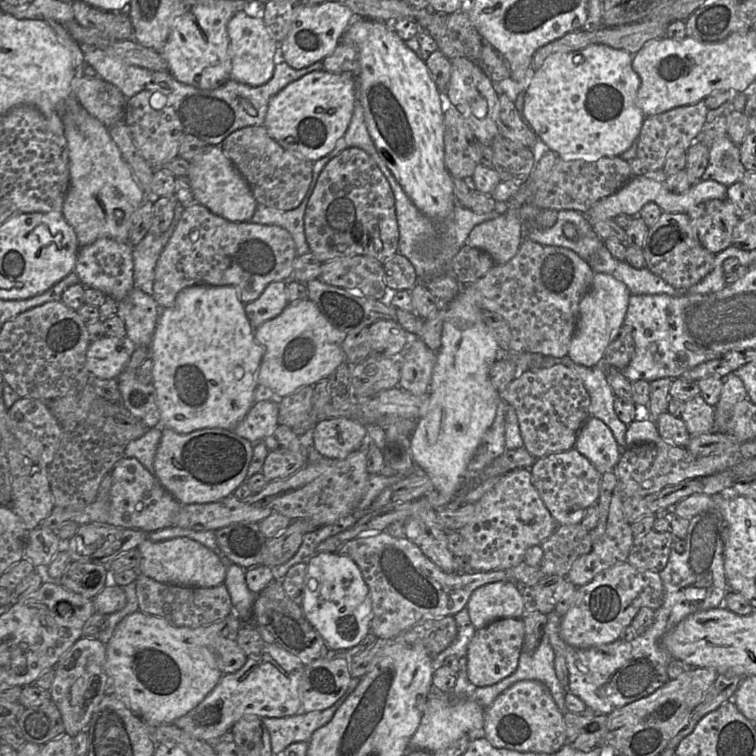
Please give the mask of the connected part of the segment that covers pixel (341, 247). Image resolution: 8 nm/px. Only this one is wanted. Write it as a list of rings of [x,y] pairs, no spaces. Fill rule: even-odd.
[[[349,147],[327,162],[309,198],[304,230],[310,251],[322,263],[341,257],[367,255],[383,264],[397,252],[399,228],[394,194],[367,152]]]

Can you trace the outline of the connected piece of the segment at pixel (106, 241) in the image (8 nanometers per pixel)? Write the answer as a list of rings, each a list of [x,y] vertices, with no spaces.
[[[100,238],[81,246],[74,272],[84,287],[101,290],[106,297],[120,302],[135,287],[133,247],[128,242],[118,242],[111,238]]]

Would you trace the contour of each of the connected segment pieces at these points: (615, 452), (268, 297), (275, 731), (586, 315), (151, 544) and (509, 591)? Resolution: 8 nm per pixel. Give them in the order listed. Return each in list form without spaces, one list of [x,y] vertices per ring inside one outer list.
[[[592,416],[580,429],[574,448],[602,475],[614,471],[622,455],[611,429],[602,420]]]
[[[286,281],[269,283],[261,295],[245,304],[245,313],[254,329],[277,317],[288,305]]]
[[[352,677],[346,692],[331,707],[282,718],[261,718],[270,735],[273,755],[278,755],[295,742],[309,742],[312,734],[331,721],[335,712],[358,686],[361,678]]]
[[[595,273],[592,284],[579,303],[579,317],[567,356],[577,364],[602,364],[606,348],[624,324],[631,293],[627,286],[606,273]]]
[[[176,537],[152,541],[146,538],[138,545],[138,549],[141,554],[138,572],[158,582],[184,587],[216,587],[225,581],[227,570],[219,557],[193,539]]]
[[[512,580],[489,583],[477,588],[466,606],[475,629],[501,618],[523,618],[520,586]]]

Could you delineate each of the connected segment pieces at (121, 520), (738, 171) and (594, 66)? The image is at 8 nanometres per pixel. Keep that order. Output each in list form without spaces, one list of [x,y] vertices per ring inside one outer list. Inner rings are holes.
[[[124,457],[111,470],[112,485],[109,503],[95,500],[82,510],[67,510],[55,506],[39,527],[56,530],[67,521],[86,523],[108,523],[115,526],[139,529],[151,533],[175,524],[180,503],[161,485],[155,475],[134,457]]]
[[[725,135],[710,147],[709,162],[701,180],[714,180],[728,188],[739,181],[744,172],[740,146]]]
[[[603,44],[549,56],[536,70],[525,92],[524,121],[549,150],[565,160],[620,157],[638,139],[645,115],[637,105],[641,80],[632,67],[633,55]]]

